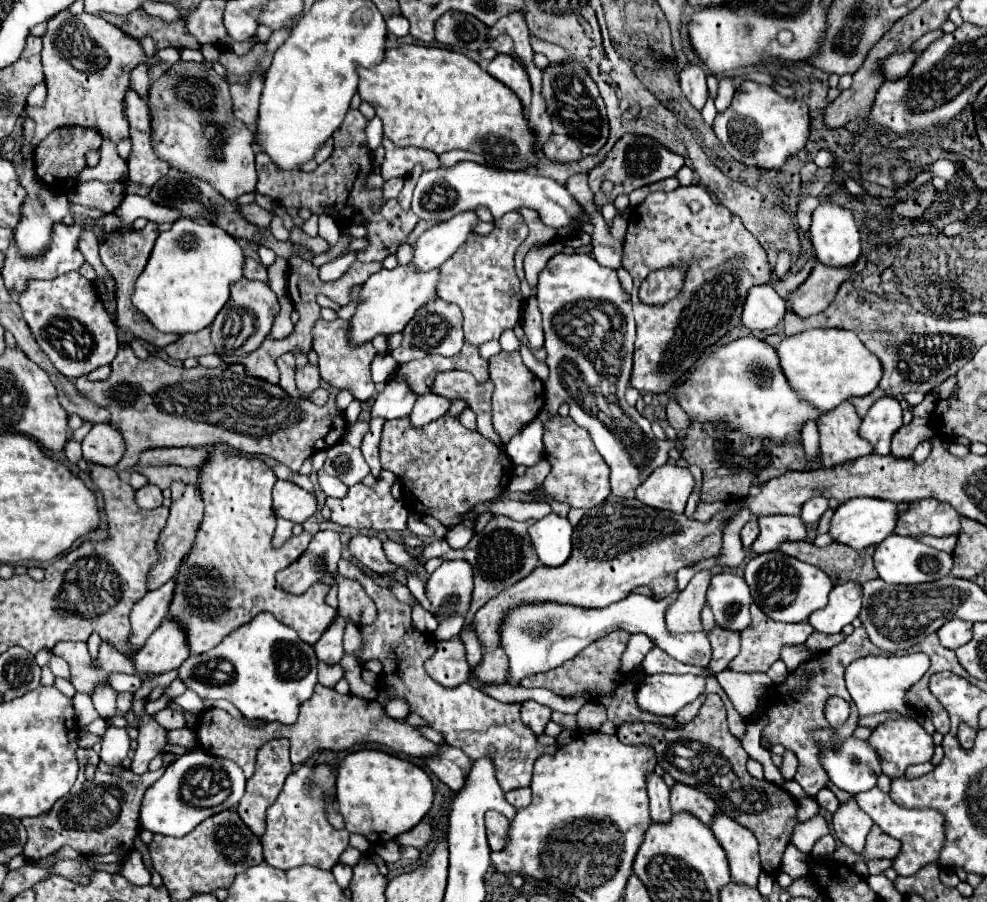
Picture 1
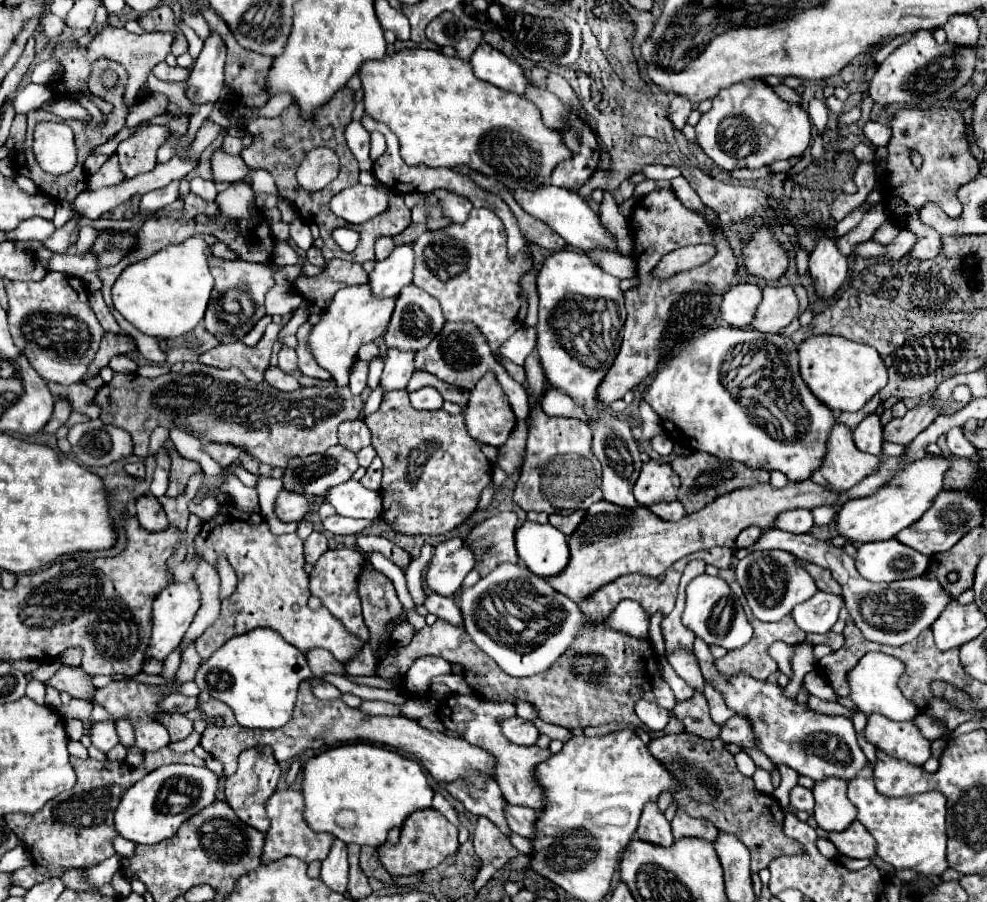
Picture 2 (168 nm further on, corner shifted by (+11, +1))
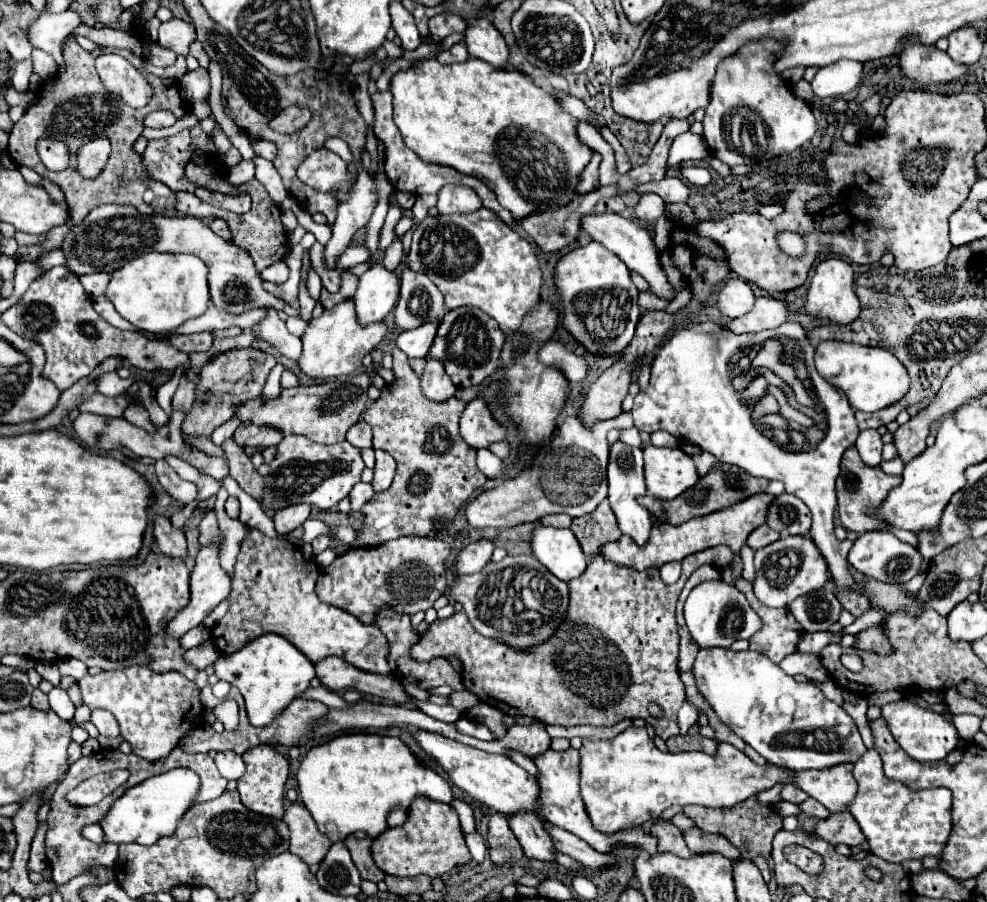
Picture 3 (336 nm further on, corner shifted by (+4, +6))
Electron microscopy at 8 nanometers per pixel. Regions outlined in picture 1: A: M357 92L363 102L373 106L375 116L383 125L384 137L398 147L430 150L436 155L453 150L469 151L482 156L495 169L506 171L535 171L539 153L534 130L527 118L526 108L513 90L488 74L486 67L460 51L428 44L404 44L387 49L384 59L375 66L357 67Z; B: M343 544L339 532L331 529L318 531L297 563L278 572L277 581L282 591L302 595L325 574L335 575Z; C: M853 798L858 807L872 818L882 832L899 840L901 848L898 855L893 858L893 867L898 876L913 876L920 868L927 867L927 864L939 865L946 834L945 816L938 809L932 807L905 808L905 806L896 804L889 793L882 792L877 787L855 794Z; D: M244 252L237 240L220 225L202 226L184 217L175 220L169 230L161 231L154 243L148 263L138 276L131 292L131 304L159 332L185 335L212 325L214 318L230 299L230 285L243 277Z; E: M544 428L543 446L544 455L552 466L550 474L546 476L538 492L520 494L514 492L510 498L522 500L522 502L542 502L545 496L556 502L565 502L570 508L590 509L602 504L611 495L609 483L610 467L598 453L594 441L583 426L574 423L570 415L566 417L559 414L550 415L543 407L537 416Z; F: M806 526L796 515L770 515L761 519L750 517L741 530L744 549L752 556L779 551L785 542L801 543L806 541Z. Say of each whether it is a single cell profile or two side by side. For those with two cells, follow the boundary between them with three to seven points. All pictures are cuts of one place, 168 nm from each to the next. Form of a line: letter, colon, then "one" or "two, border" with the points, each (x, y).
A: one
B: one
C: one
D: one
E: one
F: two, border (757, 519), (759, 533), (751, 543), (749, 550)

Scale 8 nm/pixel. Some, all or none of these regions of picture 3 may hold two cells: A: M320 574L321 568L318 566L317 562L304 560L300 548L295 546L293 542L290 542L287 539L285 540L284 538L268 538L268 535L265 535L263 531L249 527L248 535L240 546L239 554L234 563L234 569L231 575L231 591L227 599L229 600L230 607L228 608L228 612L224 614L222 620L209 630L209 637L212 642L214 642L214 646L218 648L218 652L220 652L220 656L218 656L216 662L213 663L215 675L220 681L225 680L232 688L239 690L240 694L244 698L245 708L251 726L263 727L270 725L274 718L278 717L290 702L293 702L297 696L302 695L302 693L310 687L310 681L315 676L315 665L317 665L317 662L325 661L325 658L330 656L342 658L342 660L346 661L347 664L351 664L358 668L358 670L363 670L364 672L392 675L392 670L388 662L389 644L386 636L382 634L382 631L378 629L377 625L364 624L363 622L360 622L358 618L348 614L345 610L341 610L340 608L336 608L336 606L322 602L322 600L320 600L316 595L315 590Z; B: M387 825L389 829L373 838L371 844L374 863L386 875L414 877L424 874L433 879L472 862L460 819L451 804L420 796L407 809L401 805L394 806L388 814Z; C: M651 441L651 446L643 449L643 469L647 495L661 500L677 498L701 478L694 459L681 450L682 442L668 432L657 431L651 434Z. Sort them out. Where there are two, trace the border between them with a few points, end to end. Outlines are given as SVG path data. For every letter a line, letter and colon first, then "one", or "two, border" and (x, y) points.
A: two, border (220, 655), (236, 651), (264, 632), (278, 633), (290, 641), (314, 665)
B: two, border (407, 809), (405, 820), (400, 825), (389, 828)
C: two, border (651, 445), (666, 446), (680, 447)

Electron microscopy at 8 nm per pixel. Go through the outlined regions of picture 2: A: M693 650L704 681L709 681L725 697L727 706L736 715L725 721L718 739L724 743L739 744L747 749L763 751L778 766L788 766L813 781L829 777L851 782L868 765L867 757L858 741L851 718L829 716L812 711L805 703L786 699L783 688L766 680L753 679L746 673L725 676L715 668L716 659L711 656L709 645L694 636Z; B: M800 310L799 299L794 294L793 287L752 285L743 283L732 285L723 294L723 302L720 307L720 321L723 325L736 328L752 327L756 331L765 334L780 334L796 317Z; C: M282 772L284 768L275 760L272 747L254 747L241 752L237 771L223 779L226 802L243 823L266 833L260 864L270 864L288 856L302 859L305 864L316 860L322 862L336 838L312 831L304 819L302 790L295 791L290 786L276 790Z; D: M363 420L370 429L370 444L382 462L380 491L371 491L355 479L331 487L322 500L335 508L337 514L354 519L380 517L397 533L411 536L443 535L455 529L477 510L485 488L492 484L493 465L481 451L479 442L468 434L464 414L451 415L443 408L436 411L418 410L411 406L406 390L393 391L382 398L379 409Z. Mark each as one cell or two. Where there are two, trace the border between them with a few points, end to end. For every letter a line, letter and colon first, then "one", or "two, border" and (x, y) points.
A: two, border (736, 714), (744, 714), (752, 722), (755, 742), (758, 747)
B: two, border (763, 286), (761, 288), (762, 299), (756, 308), (751, 326)
C: two, border (275, 789), (264, 803), (265, 812), (269, 819), (266, 832)
D: two, border (380, 491), (382, 504), (380, 516)

